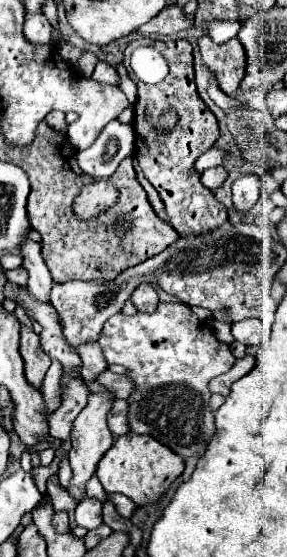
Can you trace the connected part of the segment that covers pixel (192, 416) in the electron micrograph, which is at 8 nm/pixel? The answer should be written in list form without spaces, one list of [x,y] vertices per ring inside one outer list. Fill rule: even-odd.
[[[159,303],[153,313],[135,313],[125,315],[117,313],[107,319],[105,331],[101,333],[99,345],[109,365],[123,365],[131,371],[131,379],[135,383],[135,393],[129,397],[129,425],[133,433],[153,435],[157,441],[173,449],[177,455],[185,459],[185,477],[193,473],[197,459],[201,459],[201,451],[209,445],[215,433],[215,413],[209,407],[211,391],[209,381],[225,371],[229,371],[235,363],[235,355],[229,345],[217,341],[213,331],[193,315],[191,307],[185,303]]]

